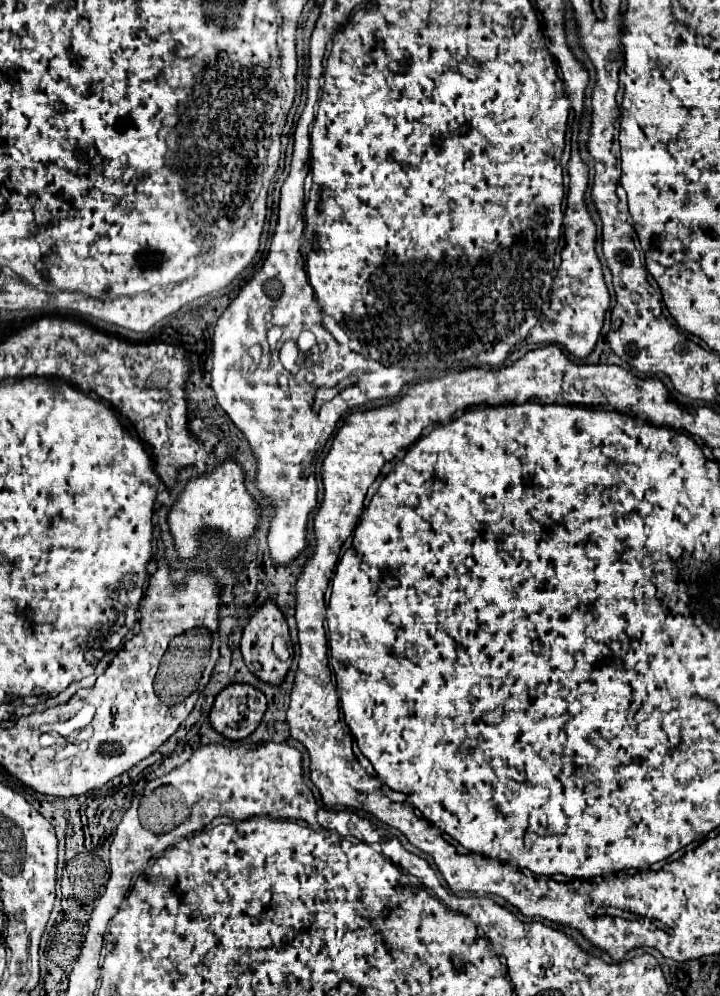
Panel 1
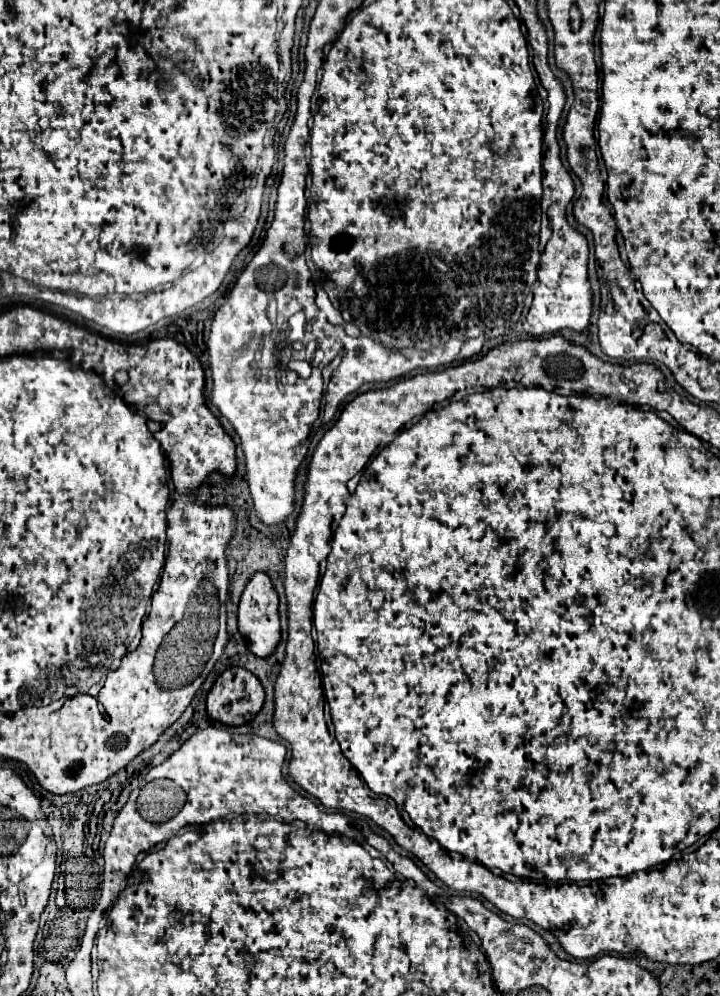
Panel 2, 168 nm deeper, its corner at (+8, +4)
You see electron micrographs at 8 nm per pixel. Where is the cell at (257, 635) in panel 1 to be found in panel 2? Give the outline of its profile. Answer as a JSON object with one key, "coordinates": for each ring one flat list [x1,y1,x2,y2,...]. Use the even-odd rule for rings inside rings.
{"coordinates":[[256,572,246,586,240,606,238,606,238,632,246,640,252,654,258,658,268,658,274,654,278,642,281,641,280,618,278,618,278,596,276,590,264,572]]}

